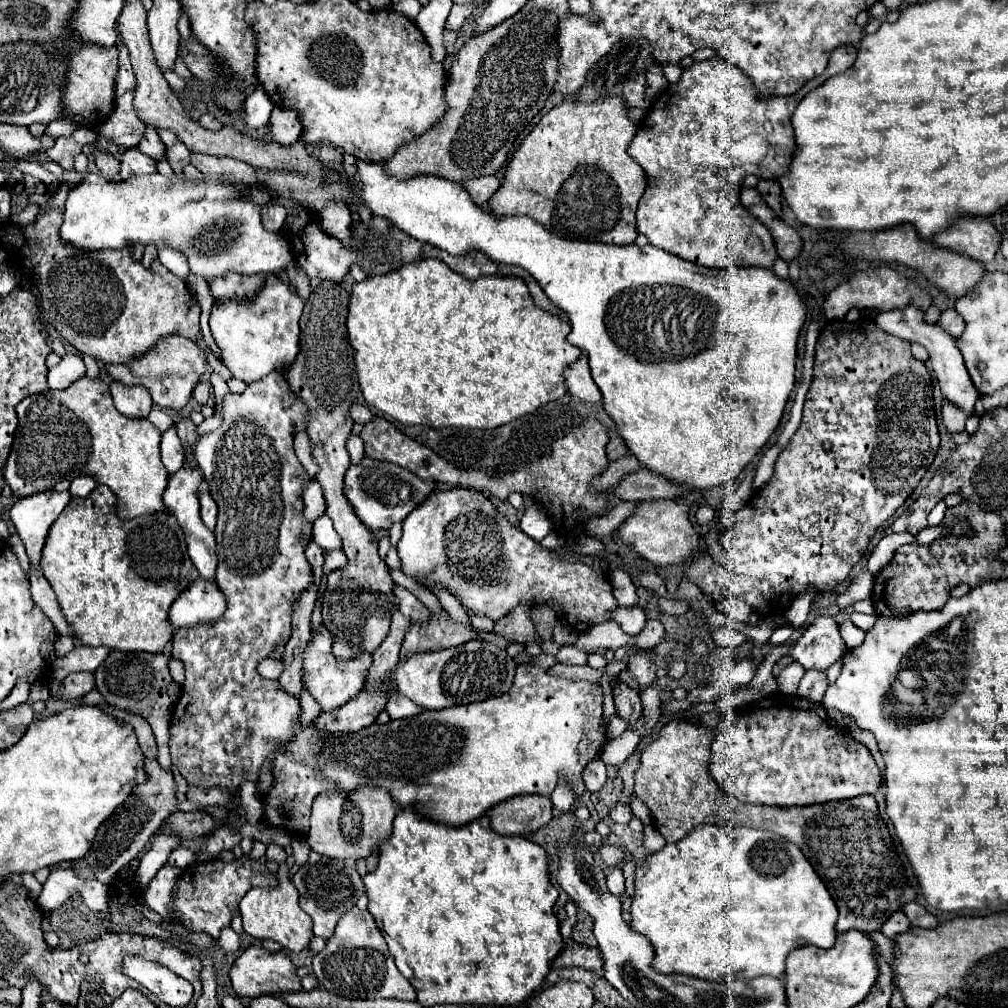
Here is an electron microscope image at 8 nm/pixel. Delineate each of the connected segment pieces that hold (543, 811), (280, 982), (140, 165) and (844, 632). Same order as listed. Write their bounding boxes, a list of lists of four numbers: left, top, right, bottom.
[[487,796,551,836],[229,944,301,998],[121,148,155,178],[839,620,866,650]]

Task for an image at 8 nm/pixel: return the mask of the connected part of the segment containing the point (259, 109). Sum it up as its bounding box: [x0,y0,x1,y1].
[241,86,275,130]

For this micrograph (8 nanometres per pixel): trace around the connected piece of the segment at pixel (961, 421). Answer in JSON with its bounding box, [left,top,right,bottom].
[941,402,967,434]

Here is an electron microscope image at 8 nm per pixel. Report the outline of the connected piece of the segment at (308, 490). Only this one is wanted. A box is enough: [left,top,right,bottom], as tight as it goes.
[303,480,325,522]

